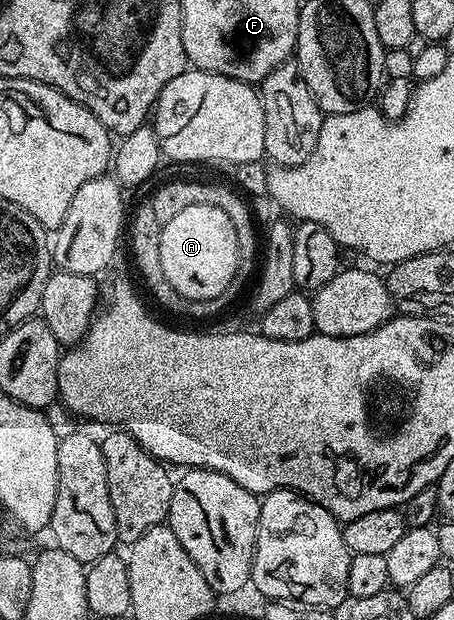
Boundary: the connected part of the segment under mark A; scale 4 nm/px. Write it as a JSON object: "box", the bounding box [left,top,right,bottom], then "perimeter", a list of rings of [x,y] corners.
{"box":[159,205,239,299],"perimeter":[[[187,205],[187,209],[175,213],[175,217],[162,226],[159,253],[163,260],[163,274],[167,281],[171,281],[171,289],[183,293],[188,299],[219,297],[219,293],[229,290],[237,272],[239,245],[235,241],[235,225],[231,225],[231,217],[215,205]]]}

